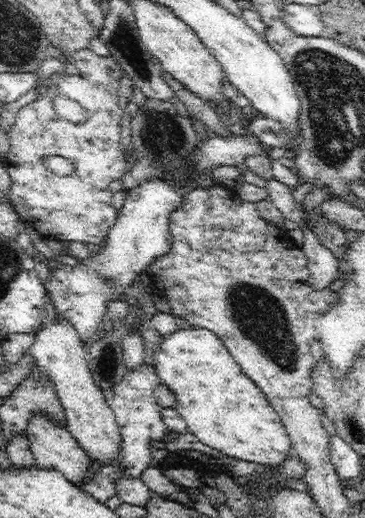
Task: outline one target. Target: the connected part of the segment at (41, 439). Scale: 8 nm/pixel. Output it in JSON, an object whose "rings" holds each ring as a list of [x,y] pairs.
{"rings":[[[37,412],[30,420],[26,429],[26,435],[30,443],[30,450],[36,460],[36,466],[41,469],[57,469],[65,474],[68,481],[75,486],[81,486],[84,481],[85,471],[91,463],[87,452],[81,449],[77,440],[69,433],[66,426],[59,426],[53,420],[45,418],[41,412]]]}

